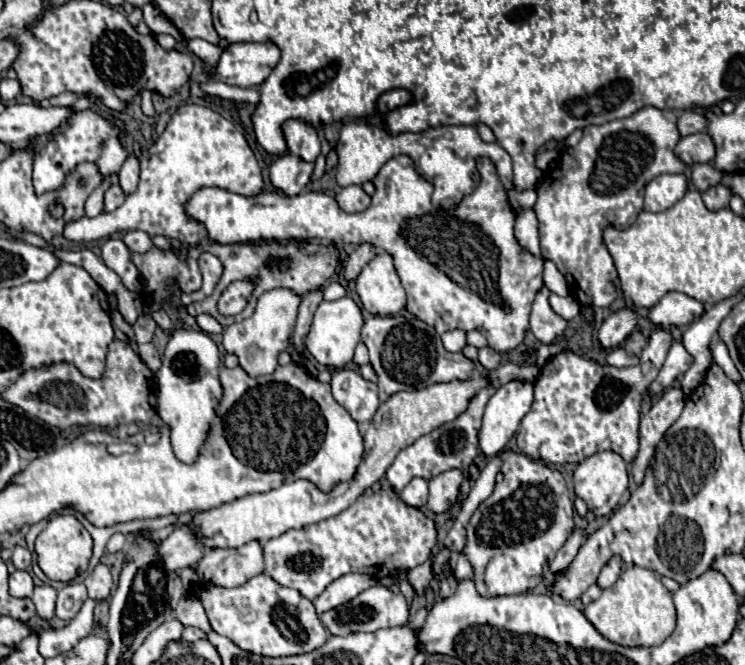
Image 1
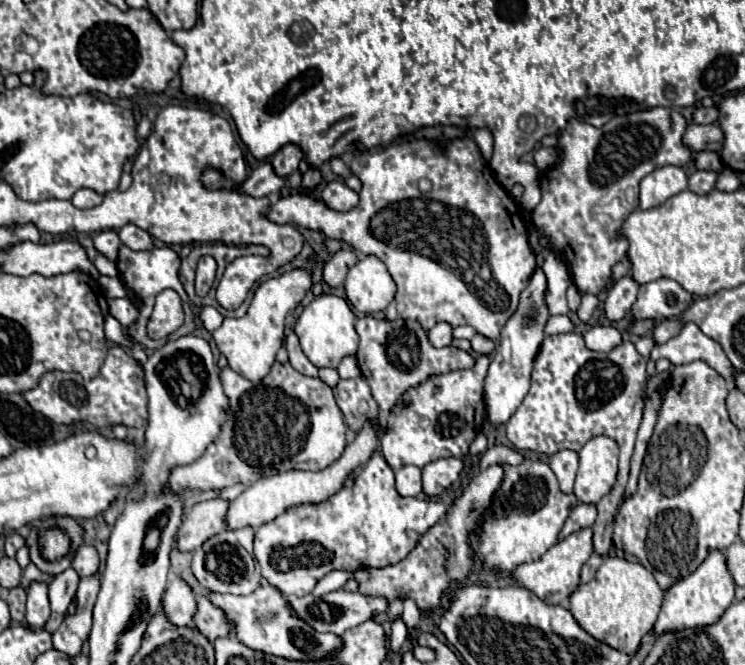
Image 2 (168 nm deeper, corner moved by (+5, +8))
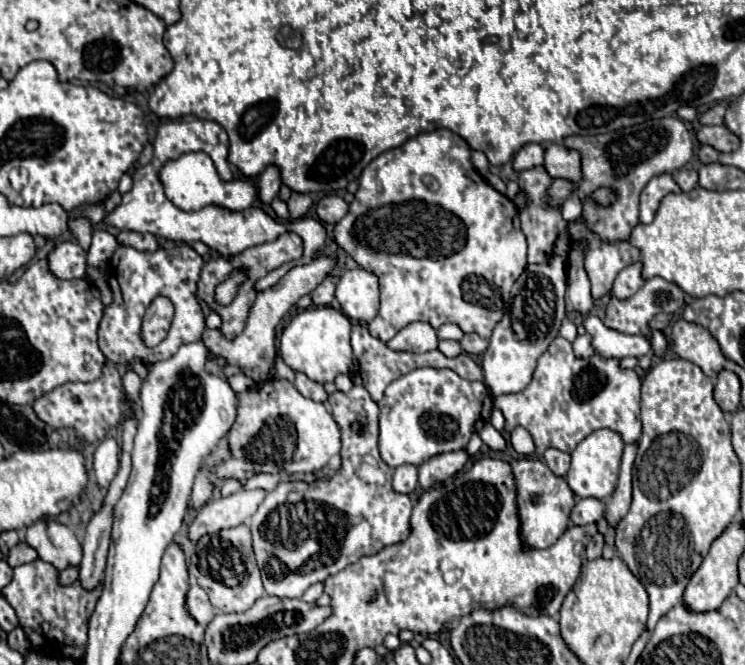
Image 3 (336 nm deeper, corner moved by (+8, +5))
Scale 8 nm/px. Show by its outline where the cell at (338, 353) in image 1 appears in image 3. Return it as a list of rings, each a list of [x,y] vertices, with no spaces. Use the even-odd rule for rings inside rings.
[[[308,307],[300,311],[284,329],[280,353],[294,371],[302,371],[312,381],[334,381],[334,377],[338,373],[346,373],[354,361],[350,345],[350,319],[334,307]]]

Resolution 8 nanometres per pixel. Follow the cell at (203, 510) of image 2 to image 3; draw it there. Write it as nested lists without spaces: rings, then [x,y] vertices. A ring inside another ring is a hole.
[[[256,489],[256,491],[238,491],[234,495],[228,495],[226,499],[218,497],[214,501],[208,501],[198,509],[196,517],[188,525],[188,539],[196,543],[206,533],[212,535],[216,531],[244,523],[248,517],[256,513],[264,497],[266,493]]]

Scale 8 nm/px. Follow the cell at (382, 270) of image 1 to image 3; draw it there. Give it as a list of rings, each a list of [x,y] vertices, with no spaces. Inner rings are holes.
[[[356,267],[356,269],[350,269],[346,271],[338,285],[336,285],[336,299],[344,311],[344,315],[348,315],[350,319],[356,319],[356,321],[372,321],[376,317],[376,311],[380,307],[380,287],[378,287],[378,279],[376,275],[372,275],[372,271],[364,271],[362,267]]]

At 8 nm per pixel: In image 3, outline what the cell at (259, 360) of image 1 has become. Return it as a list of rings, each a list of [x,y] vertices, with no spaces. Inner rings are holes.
[[[318,257],[308,265],[290,269],[274,287],[258,293],[258,297],[252,305],[252,311],[248,313],[248,323],[246,323],[244,331],[240,335],[236,335],[236,339],[224,339],[220,329],[206,329],[202,335],[204,345],[216,357],[224,357],[228,365],[238,367],[252,381],[260,383],[260,381],[268,379],[268,373],[270,373],[270,369],[274,365],[274,357],[276,357],[276,343],[274,343],[276,341],[276,325],[290,311],[290,307],[298,303],[298,299],[302,295],[312,293],[322,283],[322,279],[332,271],[332,265],[334,265],[334,259]]]

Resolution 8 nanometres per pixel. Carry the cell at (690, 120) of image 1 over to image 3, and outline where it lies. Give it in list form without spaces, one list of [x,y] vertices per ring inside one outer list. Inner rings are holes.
[[[714,105],[712,109],[708,109],[706,113],[700,115],[700,123],[702,125],[722,125],[724,123],[724,105]]]

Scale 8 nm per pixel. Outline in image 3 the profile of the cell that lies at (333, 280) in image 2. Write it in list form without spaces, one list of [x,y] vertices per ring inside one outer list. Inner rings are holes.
[[[328,275],[310,295],[314,305],[330,305],[330,301],[334,299],[334,289],[336,289],[336,277]]]

